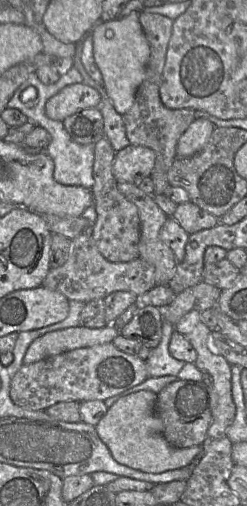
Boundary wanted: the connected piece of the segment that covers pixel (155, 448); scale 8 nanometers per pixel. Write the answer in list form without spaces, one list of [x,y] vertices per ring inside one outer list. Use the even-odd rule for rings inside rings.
[[[139,391],[119,398],[95,426],[99,438],[120,464],[149,473],[163,473],[189,465],[202,452],[202,446],[176,448],[164,438],[163,422],[155,412],[157,394]]]

